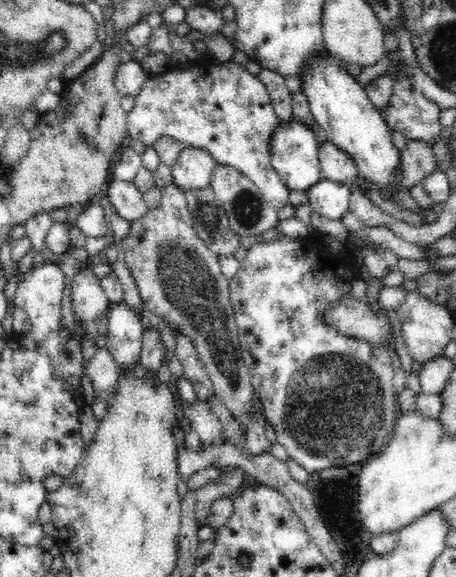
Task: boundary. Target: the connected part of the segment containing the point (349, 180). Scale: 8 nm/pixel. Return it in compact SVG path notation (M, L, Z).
M328 139L320 144L319 159L321 179L343 183L351 189L359 189L356 183L358 175L357 164L349 158L345 151Z

